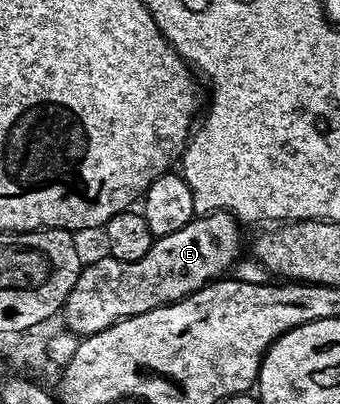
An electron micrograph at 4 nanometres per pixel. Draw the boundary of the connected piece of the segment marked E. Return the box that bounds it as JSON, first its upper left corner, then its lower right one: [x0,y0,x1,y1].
[62,213,241,338]

